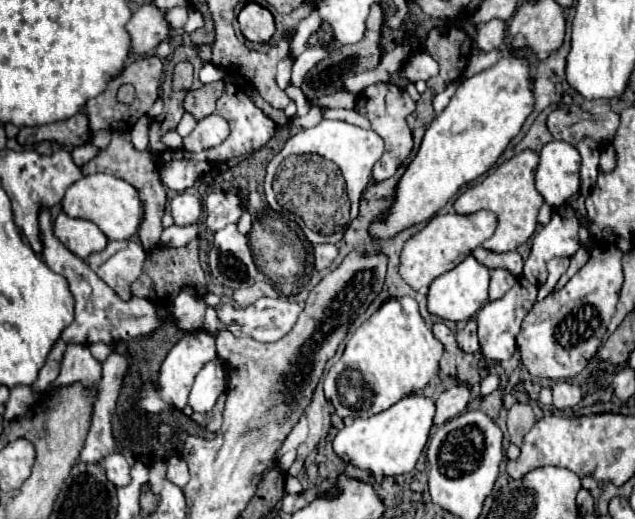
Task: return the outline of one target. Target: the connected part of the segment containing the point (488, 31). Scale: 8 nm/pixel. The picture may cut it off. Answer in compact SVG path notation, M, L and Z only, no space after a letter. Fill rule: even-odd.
M494 18L486 24L480 24L478 26L478 40L476 40L478 48L482 52L488 52L488 50L500 46L506 38L506 26L508 26L508 22L500 20L500 18Z

